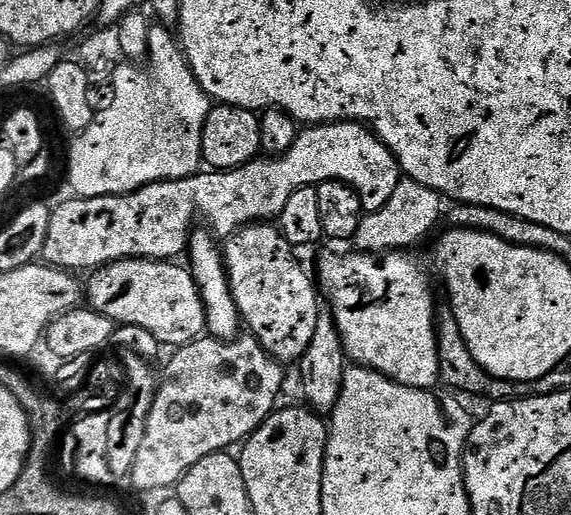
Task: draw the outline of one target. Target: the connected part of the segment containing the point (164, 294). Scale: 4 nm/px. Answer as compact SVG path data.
M126 258L100 267L88 278L88 307L120 325L145 329L160 345L178 348L194 342L206 331L204 304L188 267L162 259Z

